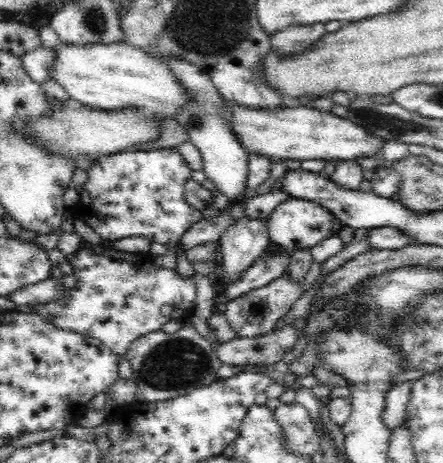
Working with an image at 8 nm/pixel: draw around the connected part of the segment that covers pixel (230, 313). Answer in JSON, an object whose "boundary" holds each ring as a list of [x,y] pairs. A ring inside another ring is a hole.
{"boundary":[[[287,271],[282,277],[268,283],[266,287],[249,291],[248,293],[239,295],[232,301],[225,301],[225,311],[223,312],[228,325],[234,331],[235,338],[252,338],[261,336],[265,333],[271,333],[274,329],[274,323],[280,319],[282,315],[286,315],[293,307],[293,303],[300,298],[301,287],[299,283],[292,283],[287,278]]]}

